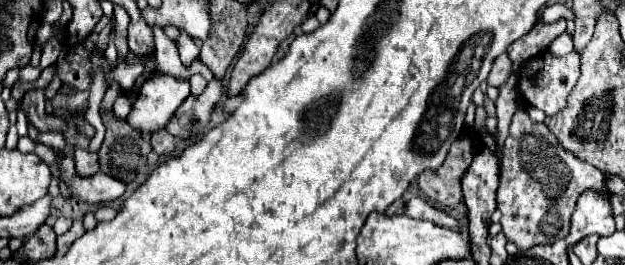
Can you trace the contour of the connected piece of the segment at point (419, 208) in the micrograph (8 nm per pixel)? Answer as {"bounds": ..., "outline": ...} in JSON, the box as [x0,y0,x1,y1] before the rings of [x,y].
{"bounds":[405,197,459,227],"outline":[[[411,197],[405,203],[405,215],[407,217],[413,217],[413,219],[427,219],[427,221],[439,223],[441,227],[459,227],[459,221],[457,219],[453,219],[451,215],[435,209],[433,205],[429,205],[421,197]]]}

